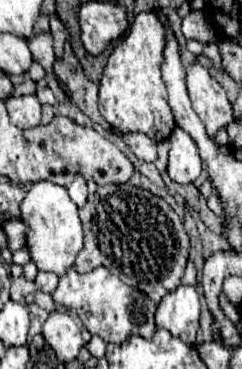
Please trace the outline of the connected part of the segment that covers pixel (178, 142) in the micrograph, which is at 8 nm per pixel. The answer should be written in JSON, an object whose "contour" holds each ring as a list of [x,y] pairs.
{"contour":[[[174,128],[170,136],[170,160],[168,174],[178,184],[194,182],[202,172],[202,158],[198,146],[182,128]]]}

